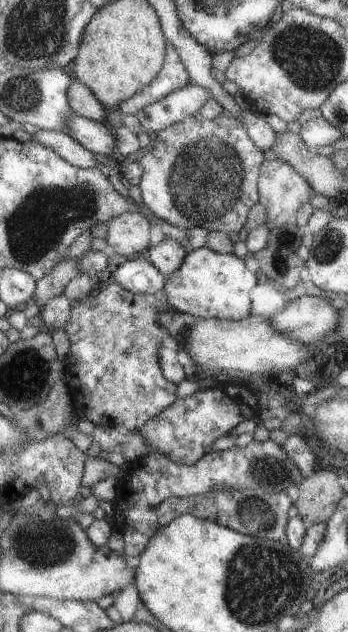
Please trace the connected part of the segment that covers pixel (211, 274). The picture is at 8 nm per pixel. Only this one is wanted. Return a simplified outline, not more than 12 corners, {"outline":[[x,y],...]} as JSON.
{"outline":[[148,250],[167,303],[201,319],[250,315],[259,282],[232,253]]}

